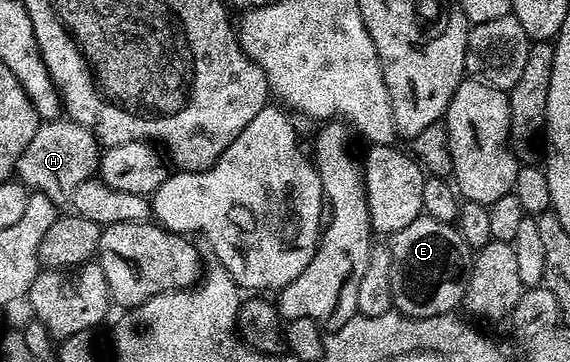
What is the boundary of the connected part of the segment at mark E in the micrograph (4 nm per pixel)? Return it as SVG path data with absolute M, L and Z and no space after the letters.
M428 216L411 220L407 228L387 242L391 252L393 310L409 318L452 314L464 303L467 284L473 275L474 251L463 240L456 225Z

